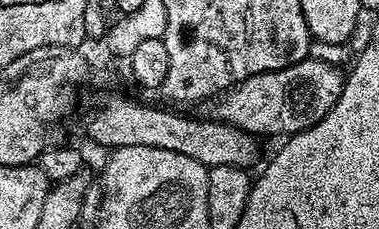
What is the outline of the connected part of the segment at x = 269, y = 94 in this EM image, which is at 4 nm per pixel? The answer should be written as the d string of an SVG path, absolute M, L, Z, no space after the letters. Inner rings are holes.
M309 57L277 71L258 73L246 81L237 83L223 95L207 104L207 118L231 123L233 127L251 135L280 135L287 137L310 129L334 109L344 88L345 76L332 63Z

